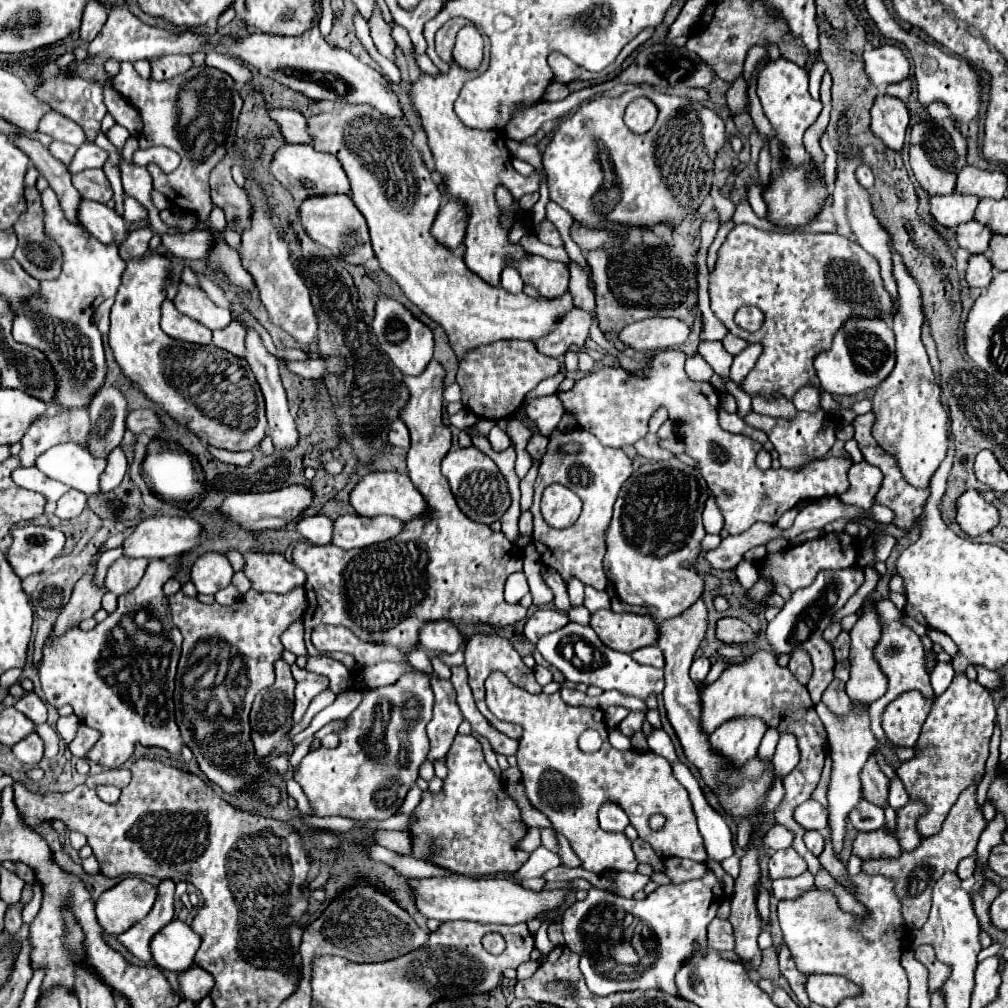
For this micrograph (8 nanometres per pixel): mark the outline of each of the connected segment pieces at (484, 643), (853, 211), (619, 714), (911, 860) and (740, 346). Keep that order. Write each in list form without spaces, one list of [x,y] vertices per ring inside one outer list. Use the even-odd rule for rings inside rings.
[[[473,635],[473,637],[469,639],[469,645],[467,645],[467,647],[469,647],[469,649],[465,651],[465,667],[467,667],[467,673],[469,673],[469,687],[471,687],[471,691],[473,691],[473,697],[475,697],[475,703],[477,703],[477,707],[479,707],[479,711],[485,715],[485,719],[487,719],[495,729],[499,729],[499,731],[505,733],[507,737],[519,739],[519,737],[521,737],[521,727],[519,727],[519,725],[513,725],[513,723],[507,723],[507,721],[499,721],[499,719],[487,709],[487,705],[485,705],[485,679],[487,679],[493,671],[501,671],[501,673],[505,673],[505,677],[507,677],[513,685],[517,685],[517,687],[521,687],[521,689],[525,689],[529,693],[537,694],[541,692],[541,685],[535,681],[533,669],[529,669],[529,667],[523,663],[523,659],[521,659],[519,653],[513,649],[513,645],[511,645],[507,639],[503,639],[503,637],[497,637],[497,635]]]
[[[851,147],[849,153],[845,155],[845,171],[837,175],[837,183],[835,183],[835,191],[833,191],[833,215],[835,215],[837,233],[843,235],[843,237],[847,237],[849,241],[859,243],[869,255],[873,255],[877,259],[877,263],[881,267],[883,287],[893,297],[893,311],[891,311],[891,315],[895,315],[895,311],[899,311],[899,303],[897,303],[897,281],[893,279],[893,261],[891,261],[891,249],[889,249],[889,235],[879,225],[879,221],[875,219],[875,215],[871,213],[869,193],[855,179],[857,165],[859,165],[857,153],[853,153],[853,147]]]
[[[609,707],[609,709],[605,709],[605,719],[607,719],[607,725],[611,727],[615,727],[619,721],[623,721],[623,717],[627,715],[627,711],[629,709],[625,709],[625,707]]]
[[[969,787],[967,791],[961,793],[961,797],[957,799],[957,803],[953,805],[953,809],[949,811],[943,829],[933,835],[931,839],[923,839],[921,847],[913,849],[913,851],[903,851],[897,859],[875,859],[875,861],[865,861],[863,863],[863,871],[867,873],[881,873],[885,877],[891,877],[895,881],[895,889],[897,895],[903,903],[903,917],[905,923],[911,929],[921,929],[929,917],[929,899],[933,899],[933,883],[937,883],[937,879],[941,879],[941,875],[945,871],[955,871],[957,863],[963,857],[973,857],[975,849],[977,849],[977,839],[981,835],[981,831],[985,829],[985,819],[981,815],[981,811],[977,809],[977,801],[975,801],[975,787]]]
[[[730,332],[725,336],[722,340],[722,344],[725,349],[733,356],[739,355],[745,347],[749,347],[749,343],[745,343],[743,339],[739,339],[739,337],[735,337],[735,335]]]

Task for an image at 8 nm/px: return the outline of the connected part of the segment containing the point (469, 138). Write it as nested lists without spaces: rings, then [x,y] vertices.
[[[449,71],[445,75],[431,77],[421,73],[413,83],[413,105],[421,117],[423,129],[427,133],[429,149],[435,157],[435,171],[441,177],[441,191],[447,197],[459,199],[467,211],[467,231],[465,231],[465,265],[479,275],[489,285],[499,285],[499,275],[505,267],[505,257],[523,257],[521,245],[511,245],[507,241],[507,231],[499,227],[499,209],[495,205],[495,187],[505,185],[515,199],[525,193],[539,191],[541,183],[547,179],[543,171],[535,170],[529,177],[519,175],[511,165],[511,153],[505,149],[505,137],[499,131],[471,129],[457,119],[453,103],[467,79],[475,77],[475,71]]]

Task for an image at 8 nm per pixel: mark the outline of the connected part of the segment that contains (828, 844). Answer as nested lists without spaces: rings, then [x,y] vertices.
[[[827,825],[825,829],[825,848],[818,857],[819,861],[839,884],[849,885],[846,866],[842,862],[838,861],[833,855],[833,846],[830,838],[830,832],[830,826]]]

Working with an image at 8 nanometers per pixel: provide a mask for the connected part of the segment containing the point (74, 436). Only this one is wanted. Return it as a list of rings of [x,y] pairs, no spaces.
[[[73,409],[49,419],[35,421],[23,435],[19,459],[23,467],[33,467],[35,459],[49,447],[61,441],[75,441],[85,447],[89,435],[89,413],[85,409]]]

